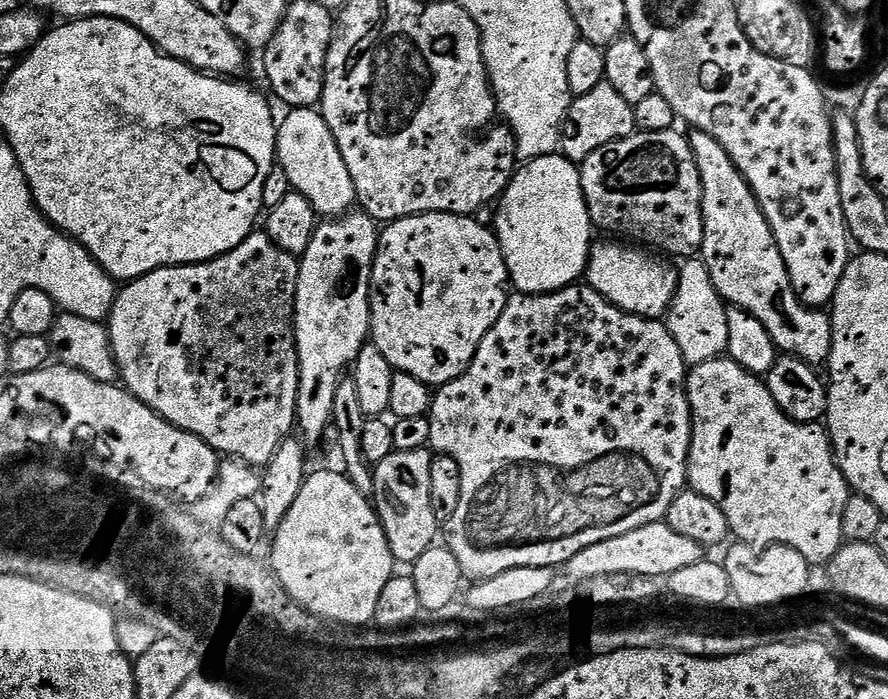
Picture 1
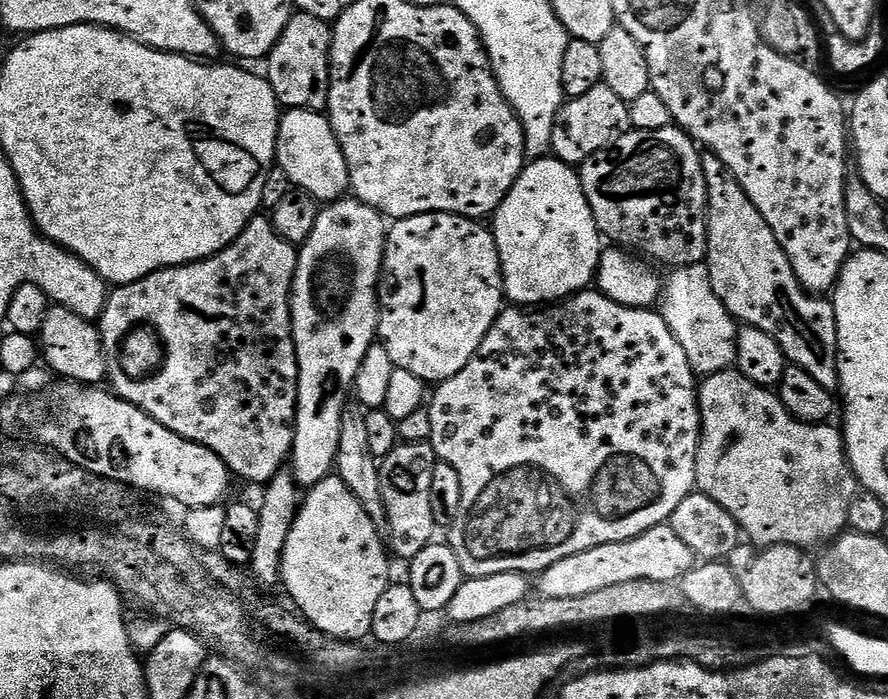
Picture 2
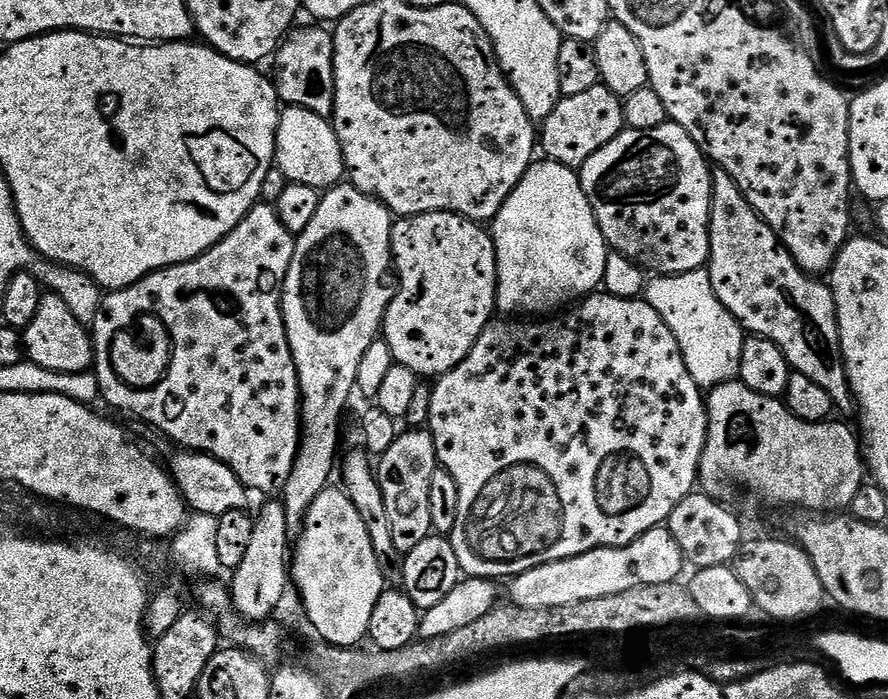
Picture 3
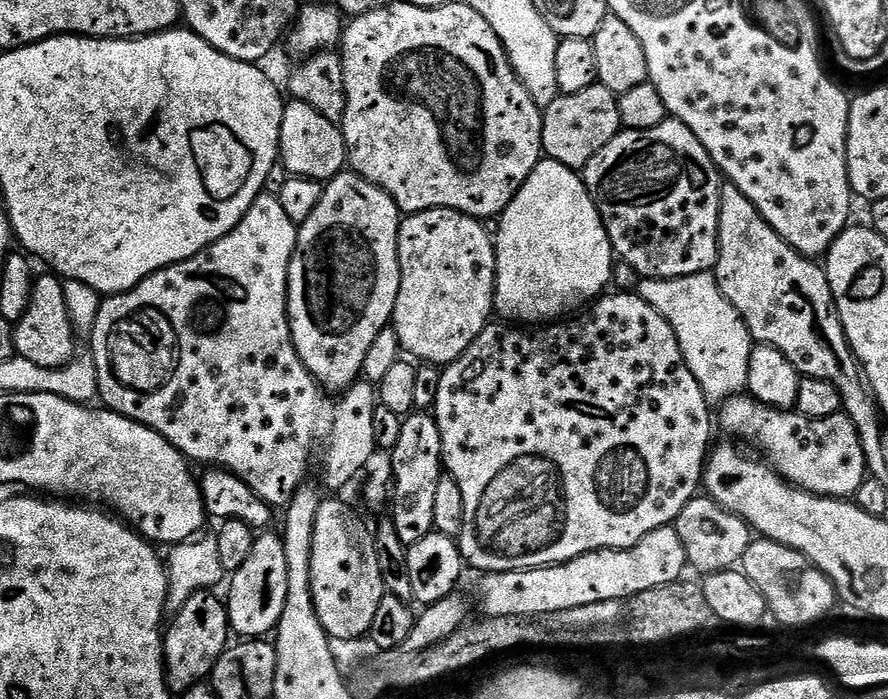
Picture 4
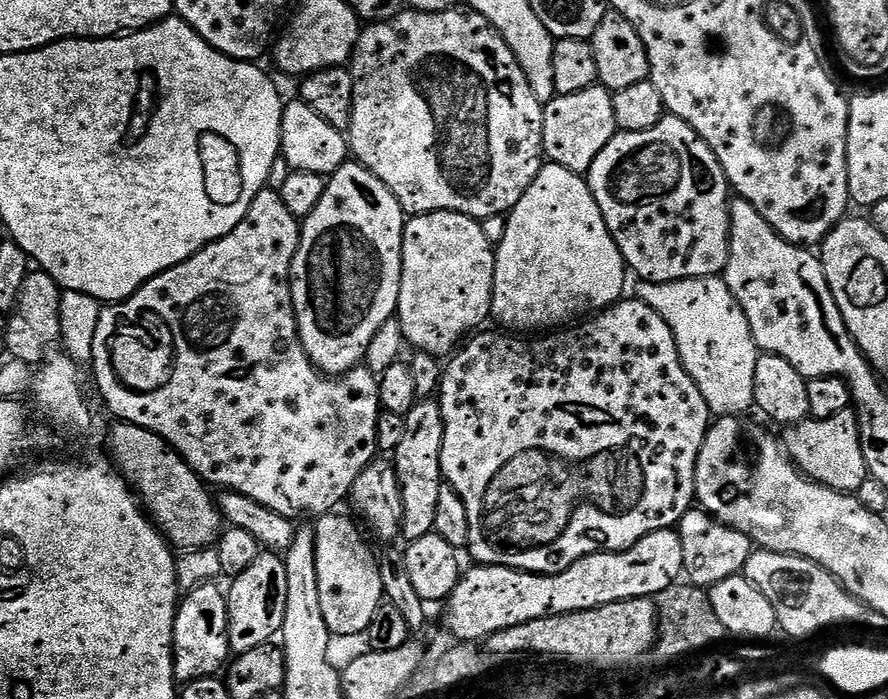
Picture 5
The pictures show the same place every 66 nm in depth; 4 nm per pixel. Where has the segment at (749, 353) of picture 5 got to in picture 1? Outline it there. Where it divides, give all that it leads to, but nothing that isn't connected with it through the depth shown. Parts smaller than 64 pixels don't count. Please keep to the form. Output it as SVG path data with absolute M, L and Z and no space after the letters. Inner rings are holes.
M688 258L678 268L678 286L672 304L666 313L666 323L678 350L682 350L684 363L695 366L702 362L719 360L728 350L726 314L729 305L718 294L710 278L710 270L703 259Z

